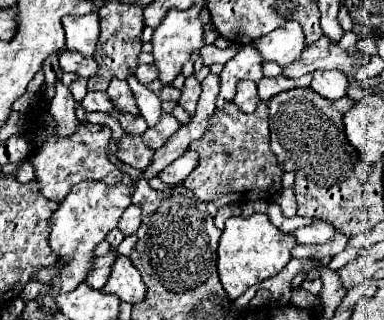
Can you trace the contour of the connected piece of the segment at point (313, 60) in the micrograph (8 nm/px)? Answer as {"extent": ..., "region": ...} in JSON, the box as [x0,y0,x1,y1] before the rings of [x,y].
{"extent":[283,37,361,79],"region":[[[321,37],[317,43],[307,45],[307,47],[303,49],[301,57],[299,57],[295,63],[291,63],[291,67],[283,67],[283,75],[295,79],[295,77],[301,77],[301,75],[305,75],[305,73],[313,73],[315,69],[339,69],[339,71],[343,71],[345,75],[349,75],[349,73],[353,73],[353,61],[355,61],[359,55],[361,55],[361,53],[357,53],[355,57],[349,57],[339,45],[331,43],[327,37]]]}

